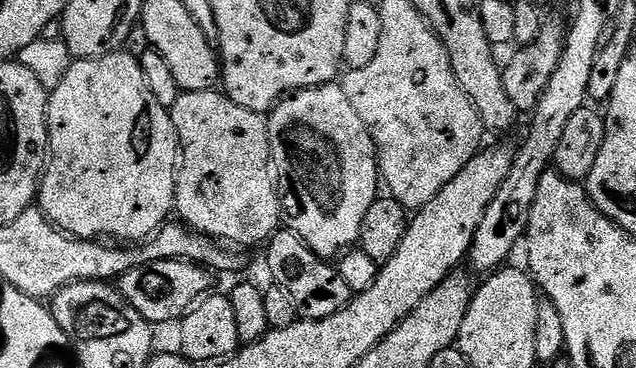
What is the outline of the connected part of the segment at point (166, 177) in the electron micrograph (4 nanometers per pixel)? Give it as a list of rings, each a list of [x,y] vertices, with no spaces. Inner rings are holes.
[[[122,49],[111,53],[107,57],[74,59],[71,69],[67,69],[63,81],[59,81],[59,85],[49,97],[49,150],[45,169],[41,176],[39,206],[41,212],[54,225],[61,231],[66,231],[68,235],[72,235],[75,239],[100,240],[102,237],[108,237],[113,241],[124,241],[129,245],[137,245],[156,235],[175,211],[179,144],[177,130],[173,124],[173,116],[170,108],[159,105],[159,101],[155,101],[155,93],[151,93],[151,89],[147,85],[147,77],[143,77],[140,58],[136,54],[128,55],[127,52],[128,50]]]

